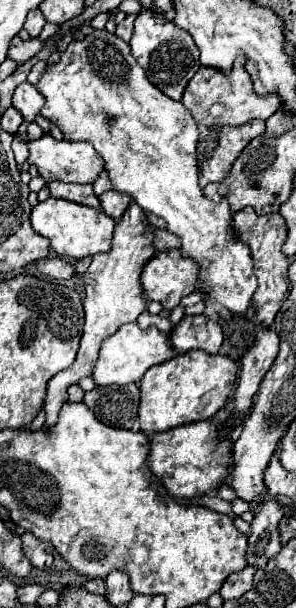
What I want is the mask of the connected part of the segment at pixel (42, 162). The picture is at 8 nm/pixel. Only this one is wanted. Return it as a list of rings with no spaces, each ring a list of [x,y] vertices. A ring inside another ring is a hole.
[[[43,134],[41,138],[29,142],[29,160],[27,162],[39,170],[39,176],[45,182],[61,180],[61,182],[75,182],[75,184],[85,184],[85,182],[91,184],[103,170],[103,160],[97,156],[97,150],[89,142],[55,140],[49,134]]]

